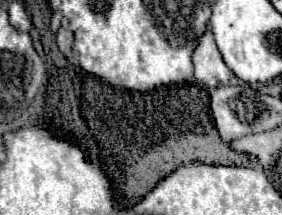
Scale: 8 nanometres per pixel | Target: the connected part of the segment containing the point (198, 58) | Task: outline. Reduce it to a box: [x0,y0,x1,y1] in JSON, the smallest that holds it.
[192,25,230,85]

